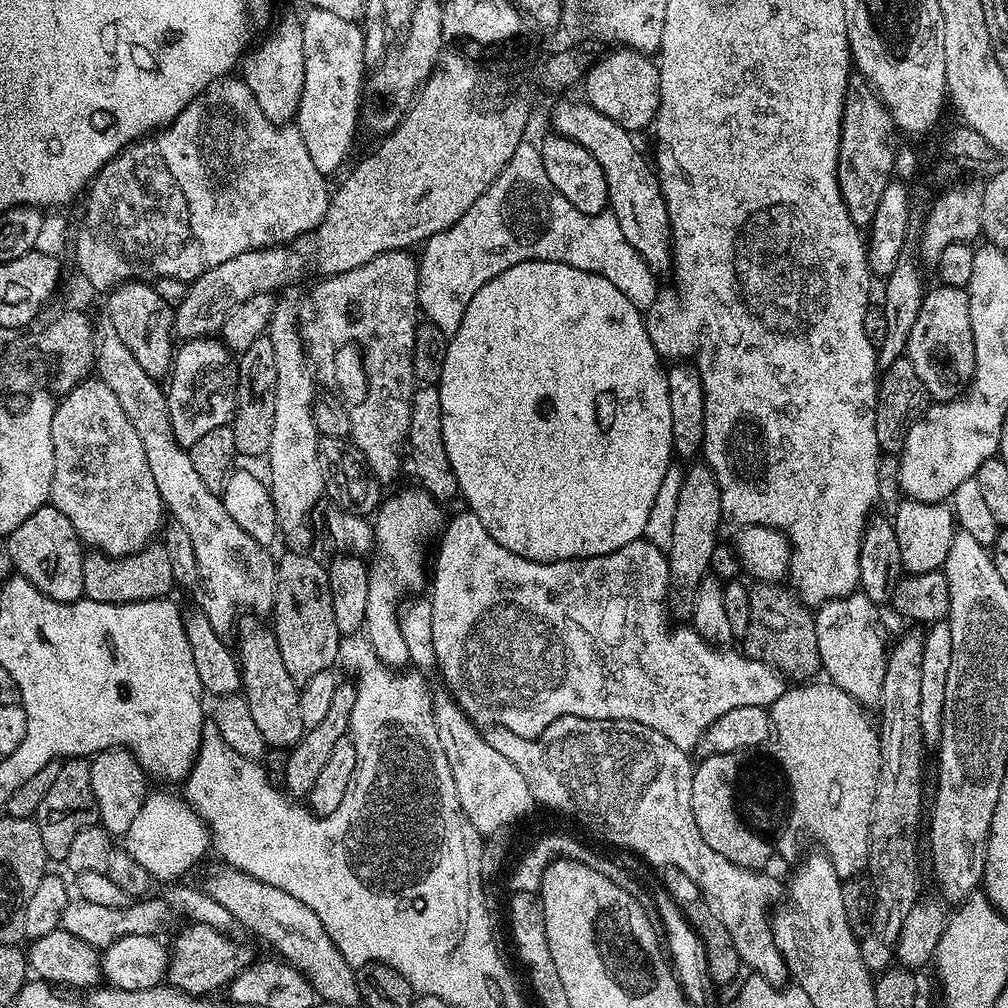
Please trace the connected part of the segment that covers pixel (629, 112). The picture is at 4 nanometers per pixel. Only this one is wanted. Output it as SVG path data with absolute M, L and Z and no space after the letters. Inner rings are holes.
M620 46L615 50L617 52L612 52L601 60L599 57L588 69L582 81L585 92L583 95L594 110L606 114L606 118L618 122L618 126L622 126L627 132L639 134L647 124L649 127L655 121L656 112L660 109L660 69L651 55L635 52L629 46Z

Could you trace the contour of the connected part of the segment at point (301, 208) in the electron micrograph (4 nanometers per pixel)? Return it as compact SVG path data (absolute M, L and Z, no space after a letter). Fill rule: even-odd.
M240 78L232 79L215 80L208 91L200 93L196 99L188 103L182 110L182 114L178 114L178 118L174 118L171 124L163 129L158 136L160 153L162 158L166 158L166 166L170 166L170 174L174 174L174 178L186 198L190 230L202 250L205 265L208 266L227 262L229 258L234 258L238 254L246 254L252 248L284 246L299 236L306 236L315 232L326 214L330 199L329 181L320 173L318 166L314 166L314 162L310 159L310 153L306 151L306 142L302 142L300 131L294 126L281 126L270 122L270 118L266 118L266 114L262 114L262 106L258 106L258 102L254 102L254 94L248 89L247 83Z

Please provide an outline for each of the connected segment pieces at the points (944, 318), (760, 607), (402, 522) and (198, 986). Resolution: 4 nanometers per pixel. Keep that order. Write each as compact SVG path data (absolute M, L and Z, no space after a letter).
M936 286L924 298L924 305L914 322L914 330L910 330L906 359L914 366L918 378L922 378L922 386L926 386L929 397L933 401L943 402L957 399L971 385L976 374L976 343L972 333L972 315L968 293L962 288L945 288Z
M756 582L749 587L750 626L746 626L746 634L742 638L742 651L744 655L770 666L773 672L779 672L785 678L793 676L796 682L804 682L821 671L816 617L791 587L784 586L780 582Z
M419 486L396 492L385 499L374 513L375 551L380 551L384 559L385 576L376 575L369 581L370 595L366 597L366 618L364 628L372 648L382 663L393 670L400 670L409 663L406 642L400 629L401 605L396 598L396 584L412 594L420 594L426 588L426 568L424 572L424 547L428 539L435 537L443 529L446 516L440 513L441 505Z
M189 923L170 944L167 983L181 992L189 992L191 996L207 997L216 994L220 987L229 985L233 978L246 971L254 963L252 948L248 944L239 944L231 940L219 928L211 928L205 924Z

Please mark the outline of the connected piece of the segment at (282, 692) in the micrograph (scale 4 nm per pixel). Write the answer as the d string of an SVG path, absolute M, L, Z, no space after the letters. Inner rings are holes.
M244 614L238 620L240 648L238 659L242 673L242 696L248 701L251 717L262 732L268 746L290 750L303 738L306 731L302 713L298 710L300 688L290 678L286 666L282 666L282 654L278 650L276 633L262 624L255 615Z

